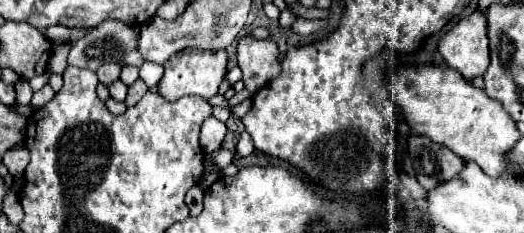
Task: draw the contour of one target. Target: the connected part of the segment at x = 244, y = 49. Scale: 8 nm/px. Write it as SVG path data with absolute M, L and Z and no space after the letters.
M251 33L243 35L237 45L237 59L243 71L245 89L255 95L271 79L279 77L279 47L269 39L255 39Z

